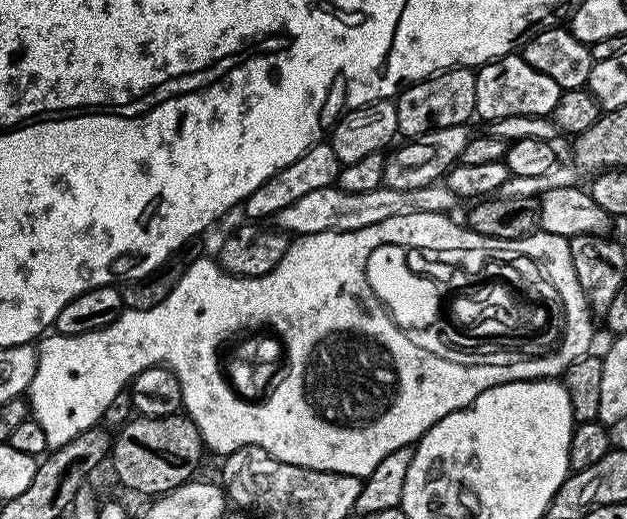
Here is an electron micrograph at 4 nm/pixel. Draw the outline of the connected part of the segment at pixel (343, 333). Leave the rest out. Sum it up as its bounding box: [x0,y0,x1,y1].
[27,213,595,477]

